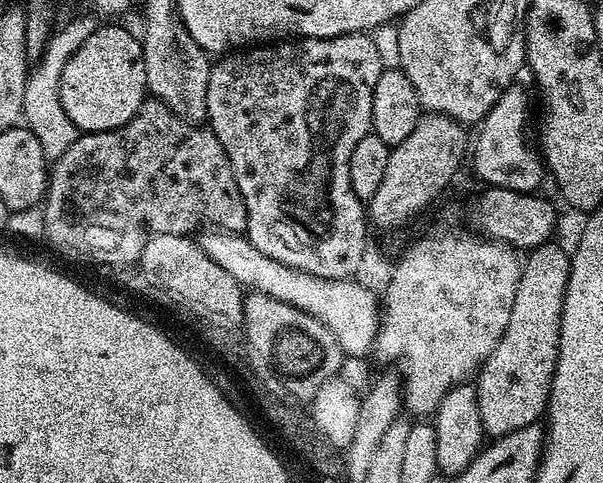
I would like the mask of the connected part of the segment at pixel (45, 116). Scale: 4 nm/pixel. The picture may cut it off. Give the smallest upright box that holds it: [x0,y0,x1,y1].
[22,17,99,159]

